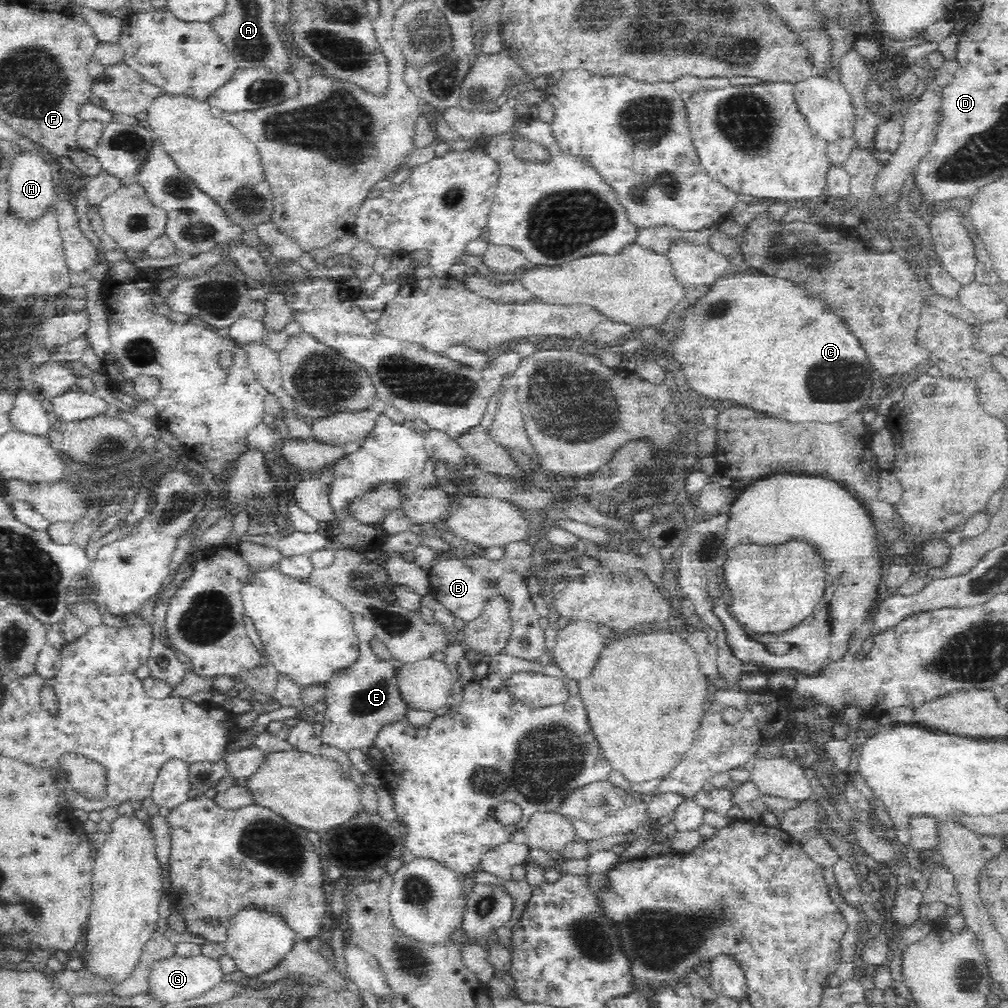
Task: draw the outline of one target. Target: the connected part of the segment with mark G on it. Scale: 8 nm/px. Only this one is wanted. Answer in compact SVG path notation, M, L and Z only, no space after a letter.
M178 954L160 960L152 974L150 974L150 994L166 1003L180 1002L190 1000L197 996L202 996L217 984L220 984L224 978L224 973L220 968L218 960L208 958L202 954L198 956L184 957Z

